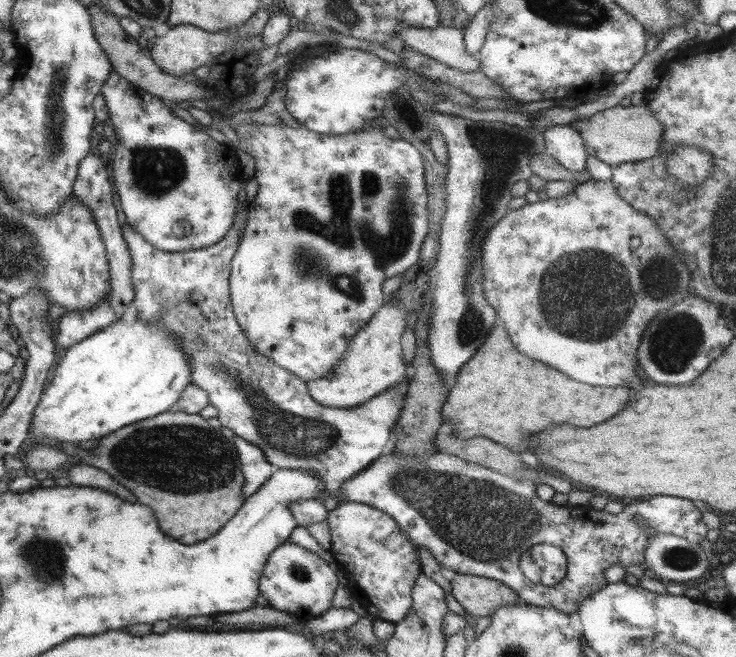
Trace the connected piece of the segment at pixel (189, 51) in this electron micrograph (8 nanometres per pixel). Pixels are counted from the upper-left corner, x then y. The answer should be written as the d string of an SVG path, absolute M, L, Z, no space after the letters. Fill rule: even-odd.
M262 5L257 12L254 12L249 17L249 20L246 20L243 25L239 26L239 30L233 30L229 34L221 31L207 33L190 25L173 26L165 31L163 35L155 36L149 43L146 51L149 52L152 61L165 74L168 74L173 79L182 80L184 74L190 74L195 68L207 64L214 58L214 55L221 54L224 50L232 50L238 40L251 39L251 37L259 35L269 17L266 6Z

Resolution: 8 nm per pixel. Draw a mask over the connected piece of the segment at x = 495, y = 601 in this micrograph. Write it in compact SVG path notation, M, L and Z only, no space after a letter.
M459 574L450 580L450 594L473 618L491 616L499 606L515 605L518 596L503 583Z

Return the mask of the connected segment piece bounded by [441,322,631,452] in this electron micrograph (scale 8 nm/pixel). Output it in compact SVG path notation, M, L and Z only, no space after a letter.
M498 322L492 327L483 341L483 344L471 355L467 362L457 370L454 378L455 384L447 393L447 400L441 406L442 428L453 433L457 439L471 439L484 437L505 448L519 448L527 450L527 442L533 434L545 430L545 420L549 426L553 424L571 424L579 428L587 428L599 422L605 422L607 418L615 416L631 397L631 391L627 387L588 387L579 382L569 380L563 374L557 374L549 366L543 366L539 362L531 362L529 358L523 358L511 344L507 332Z

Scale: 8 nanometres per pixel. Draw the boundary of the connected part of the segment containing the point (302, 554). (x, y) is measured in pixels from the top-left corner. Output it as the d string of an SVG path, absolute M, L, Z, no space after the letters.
M292 539L271 551L258 580L259 595L267 601L267 605L305 620L315 618L331 607L337 586L335 571L314 552Z

